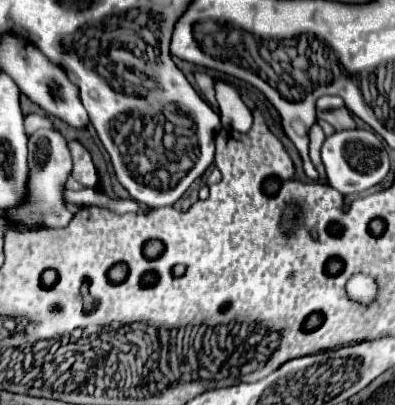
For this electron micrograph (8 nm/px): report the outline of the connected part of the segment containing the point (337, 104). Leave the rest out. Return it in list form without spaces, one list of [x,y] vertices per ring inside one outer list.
[[[321,96],[317,100],[317,108],[319,110],[333,110],[333,108],[341,108],[343,106],[343,100],[339,96]]]

